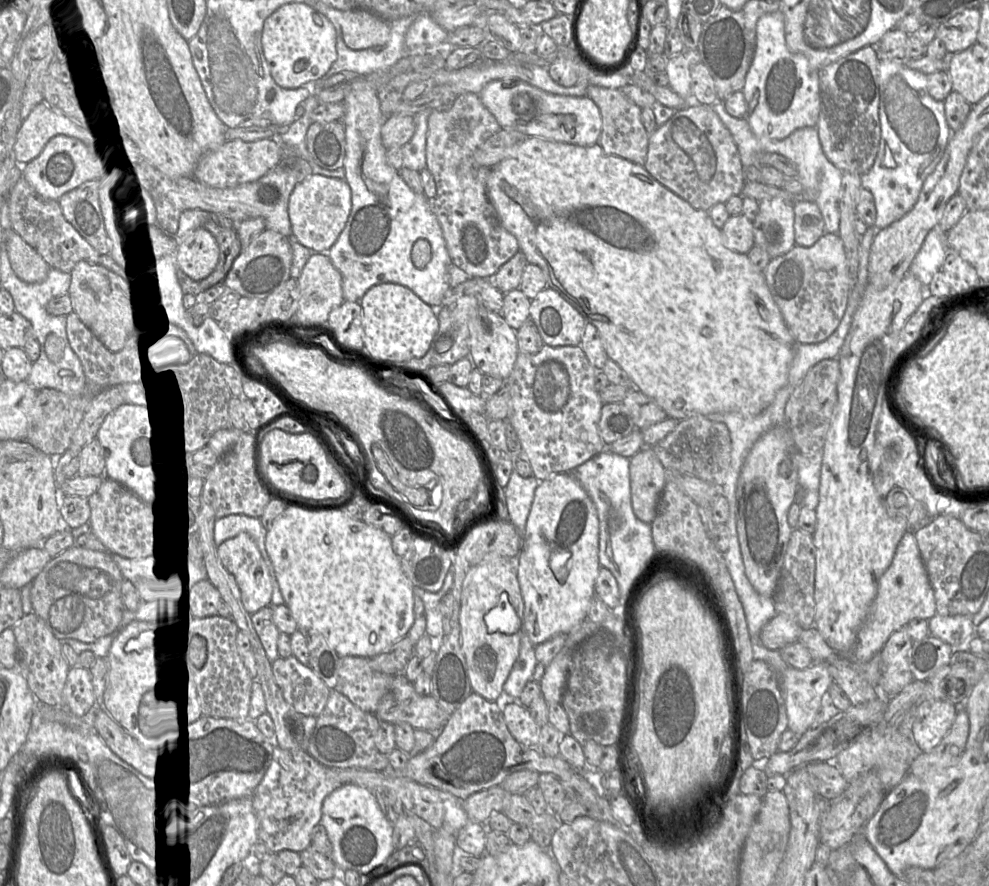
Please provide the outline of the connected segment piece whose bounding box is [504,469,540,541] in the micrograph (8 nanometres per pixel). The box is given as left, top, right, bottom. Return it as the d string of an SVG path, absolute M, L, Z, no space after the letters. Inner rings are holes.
M514 469L504 488L509 521L517 529L522 541L535 491L539 484L540 481L534 476L523 478Z

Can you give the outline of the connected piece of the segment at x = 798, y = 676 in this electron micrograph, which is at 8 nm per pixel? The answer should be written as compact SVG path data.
M813 663L799 670L788 667L780 677L788 729L803 735L817 719L821 705L826 703L826 693L833 678L826 665Z

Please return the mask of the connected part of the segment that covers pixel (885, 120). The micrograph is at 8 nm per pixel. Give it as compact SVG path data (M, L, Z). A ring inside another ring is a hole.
M903 59L880 60L878 70L878 83L880 95L879 97L879 120L881 127L880 145L872 167L866 174L861 174L860 176L862 177L862 188L867 188L874 197L876 207L876 219L874 227L876 229L884 229L891 225L892 223L896 222L897 220L901 219L913 208L913 206L917 202L917 199L919 197L920 191L922 189L926 177L934 170L935 166L940 161L954 132L952 132L952 130L949 128L947 124L945 117L944 102L933 99L928 93L927 75L917 70L908 68L903 64Z

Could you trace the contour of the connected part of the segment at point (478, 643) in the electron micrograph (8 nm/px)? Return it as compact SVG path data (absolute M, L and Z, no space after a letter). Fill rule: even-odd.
M486 559L474 568L463 584L459 613L461 647L467 665L472 691L489 701L495 701L518 658L520 640L525 632L524 601L517 570L509 559Z

